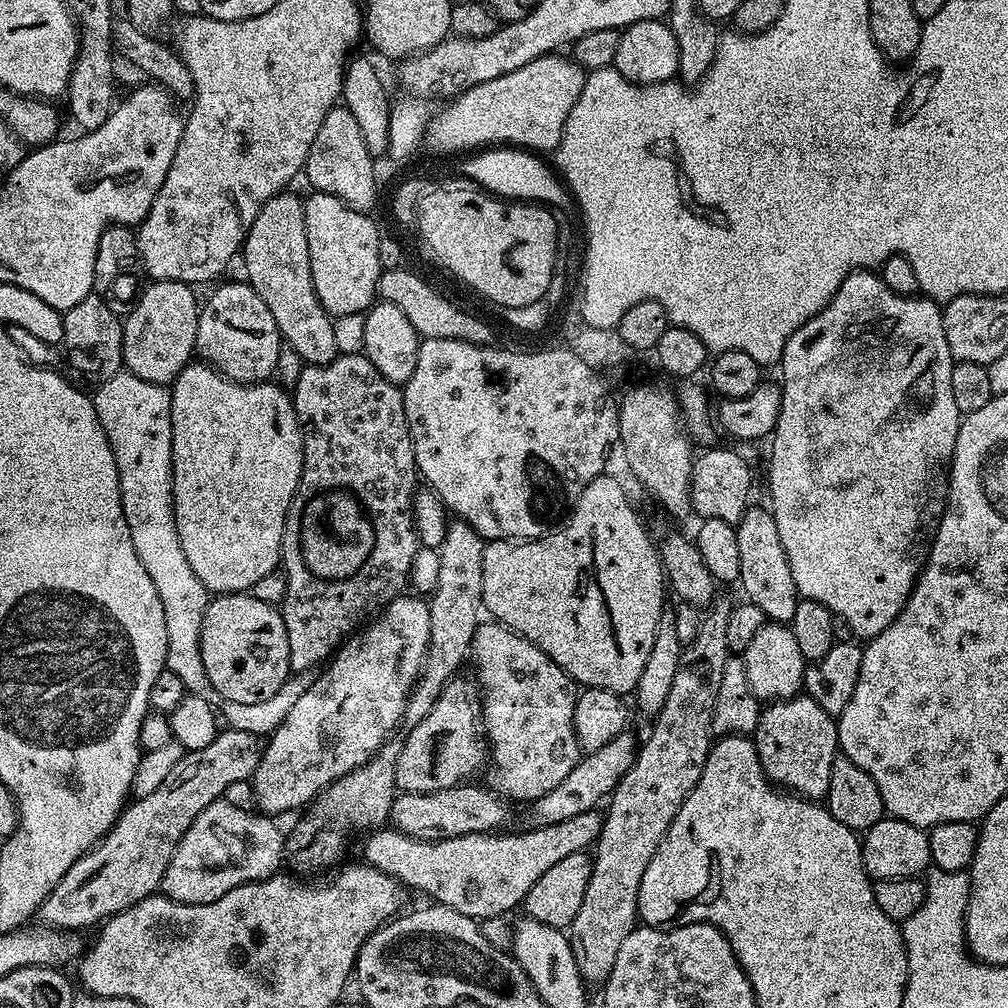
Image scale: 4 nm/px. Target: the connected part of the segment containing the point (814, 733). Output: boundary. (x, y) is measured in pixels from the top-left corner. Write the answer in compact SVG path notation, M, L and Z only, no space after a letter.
M807 694L792 696L788 700L777 700L769 703L761 711L760 721L754 733L756 753L762 762L764 775L773 784L795 795L817 802L823 801L830 786L830 766L834 766L834 758L838 754L838 730L836 720L814 698Z

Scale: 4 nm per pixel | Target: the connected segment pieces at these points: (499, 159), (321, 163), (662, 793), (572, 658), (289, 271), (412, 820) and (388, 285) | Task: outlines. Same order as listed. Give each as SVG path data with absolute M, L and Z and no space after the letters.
M500 146L495 150L484 150L469 156L472 157L462 159L462 178L466 184L478 186L482 180L486 186L506 192L506 204L516 206L518 209L544 206L544 210L550 210L550 212L567 213L568 200L570 204L569 193L565 185L554 175L553 169L551 167L548 169L540 161L543 159L539 155L528 150L509 150L507 147Z
M345 106L331 108L318 126L314 146L310 146L308 161L304 163L303 175L308 176L317 192L325 192L350 206L350 210L368 214L376 204L376 168L374 157L366 150L365 139L357 119Z
M716 602L703 613L698 630L698 638L687 641L686 647L678 662L674 682L671 683L670 694L654 719L648 737L639 745L636 761L626 770L626 774L618 782L607 801L608 812L603 813L604 825L594 845L594 859L590 886L586 886L586 898L582 898L582 906L578 906L578 914L570 925L572 953L580 971L580 977L589 985L603 985L608 979L610 970L614 970L614 958L618 958L618 950L622 942L637 927L638 890L642 886L642 874L646 874L646 866L650 866L650 858L658 850L662 838L668 832L670 822L678 814L682 802L694 790L698 778L702 778L702 766L706 766L712 731L712 715L718 702L718 689L722 683L722 673L726 670L729 658L726 642L726 622L730 622L733 605Z
M602 474L586 485L566 523L547 536L523 542L490 540L485 543L483 607L495 623L505 624L537 644L577 685L625 694L635 689L654 646L658 618L666 610L666 581L657 545L648 537L623 486L608 475Z
M285 190L280 195L270 198L258 210L248 237L244 240L242 260L244 256L244 272L246 282L266 302L270 314L274 314L274 322L280 331L280 339L291 351L300 357L305 365L329 364L336 359L338 353L334 346L333 317L318 302L318 294L314 290L314 278L310 274L310 246L306 242L306 218L304 217L304 200L291 196Z
M465 782L456 788L430 794L400 792L392 804L391 827L413 836L415 840L445 840L479 832L495 833L505 827L503 824L508 820L509 805L505 797L493 792L489 787L483 787L479 788L476 782Z
M408 266L389 268L381 271L380 287L378 289L380 300L390 302L410 318L410 326L421 338L450 338L458 342L471 344L492 344L492 328L480 316L459 308L452 300L447 300L432 284L427 284L416 272L411 272Z

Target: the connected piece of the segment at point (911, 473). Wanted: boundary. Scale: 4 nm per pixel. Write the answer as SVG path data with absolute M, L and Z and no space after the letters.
M861 270L851 272L842 286L838 286L831 302L814 318L794 330L778 365L778 371L784 375L782 410L778 414L776 430L770 437L772 457L768 460L768 492L772 495L770 511L774 522L778 522L778 538L782 538L797 593L805 600L822 602L822 606L829 608L833 616L847 622L853 637L864 642L882 634L882 630L886 630L886 626L890 626L890 622L894 622L906 606L924 570L930 541L944 512L950 461L962 419L962 413L954 402L954 394L950 391L953 363L950 346L946 346L946 334L942 330L941 305L927 298L894 294L894 290L890 290L890 286L886 286L884 279L875 271Z

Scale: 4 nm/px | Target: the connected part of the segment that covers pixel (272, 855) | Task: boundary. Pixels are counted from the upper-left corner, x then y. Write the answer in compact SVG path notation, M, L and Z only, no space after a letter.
M223 798L213 801L194 818L193 824L178 842L161 878L159 891L169 900L177 900L183 904L209 904L238 886L277 875L279 868L276 867L279 866L280 859L283 856L285 859L286 856L286 836L285 833L280 833L276 823L275 819L267 815L240 810Z

